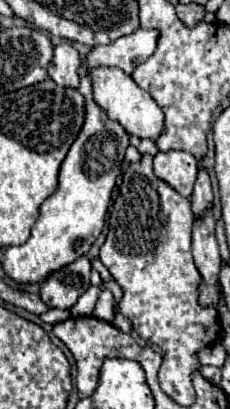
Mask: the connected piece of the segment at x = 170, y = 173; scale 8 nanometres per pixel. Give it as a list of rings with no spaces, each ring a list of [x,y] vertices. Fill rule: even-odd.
[[[167,150],[167,152],[159,152],[153,158],[153,170],[155,170],[157,178],[167,182],[181,196],[189,198],[193,192],[195,178],[197,178],[199,162],[189,152]]]

